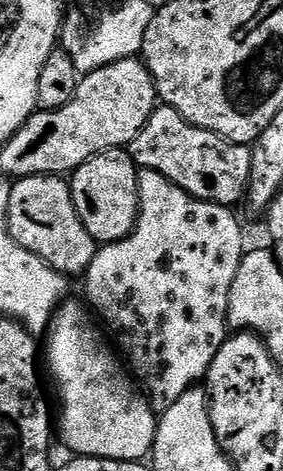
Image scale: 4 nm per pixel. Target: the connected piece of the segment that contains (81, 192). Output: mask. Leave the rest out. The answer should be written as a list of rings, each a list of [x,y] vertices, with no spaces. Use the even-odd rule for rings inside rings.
[[[124,148],[102,152],[72,171],[70,185],[74,208],[78,208],[78,216],[82,224],[86,224],[86,232],[90,232],[96,243],[120,242],[132,233],[140,215],[139,179],[140,170],[136,161]]]

